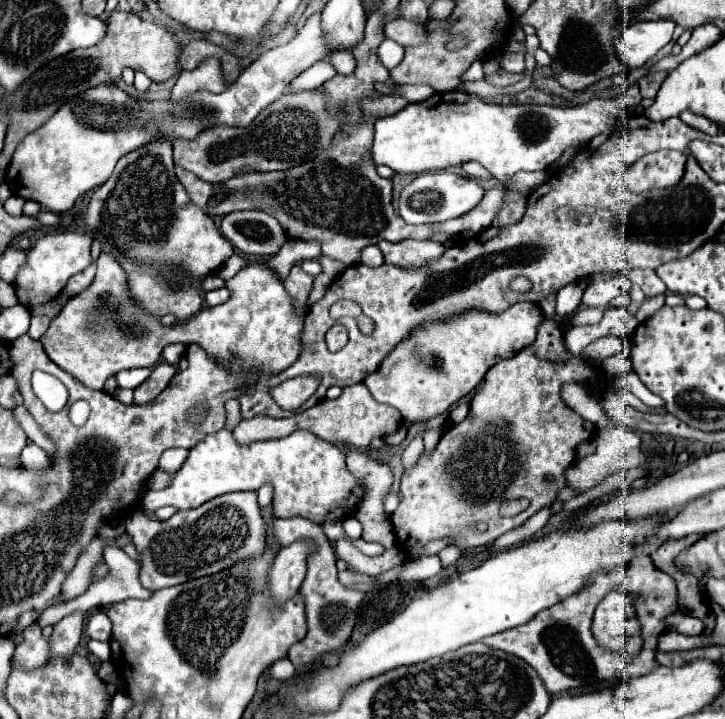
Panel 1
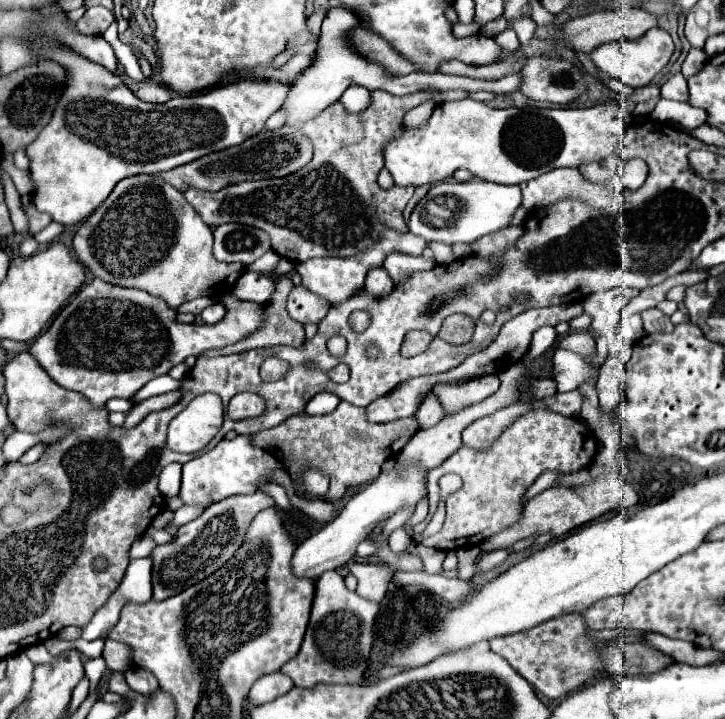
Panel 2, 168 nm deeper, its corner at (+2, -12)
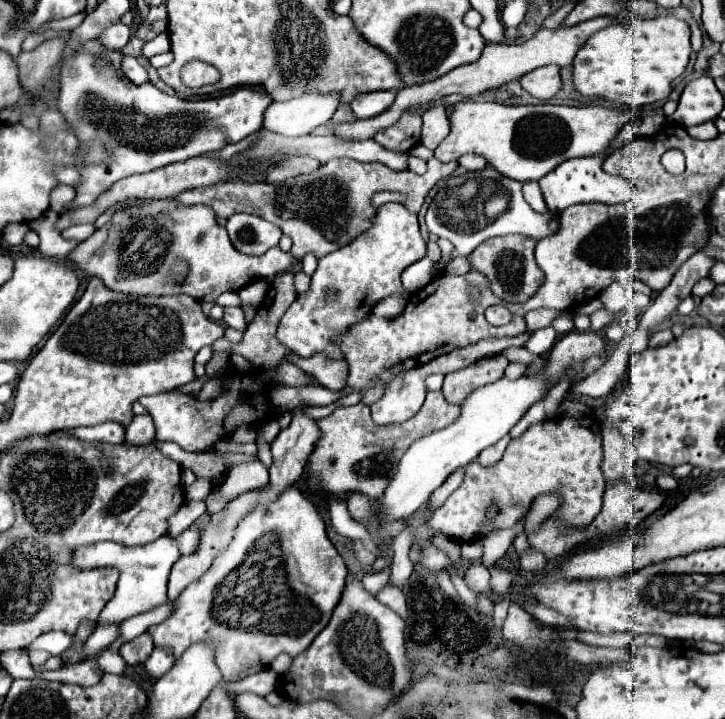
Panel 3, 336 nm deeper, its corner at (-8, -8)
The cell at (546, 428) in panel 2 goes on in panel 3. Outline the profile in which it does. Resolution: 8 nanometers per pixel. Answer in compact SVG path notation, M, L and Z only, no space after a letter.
M564 418L560 422L538 422L532 424L520 438L512 440L504 452L504 458L492 466L484 468L476 460L466 466L464 482L454 490L442 508L434 510L430 518L430 528L458 540L472 540L482 530L486 520L486 510L490 504L496 504L498 514L492 526L512 528L522 520L532 502L540 494L558 494L562 496L560 510L554 512L554 518L568 528L584 528L590 524L600 508L602 494L606 488L600 464L602 464L602 434L600 422L592 418Z

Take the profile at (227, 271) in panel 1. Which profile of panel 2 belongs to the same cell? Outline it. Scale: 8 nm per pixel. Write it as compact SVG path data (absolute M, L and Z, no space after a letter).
M268 250L260 260L256 260L252 266L248 266L248 270L254 270L254 272L268 272L268 274L272 274L274 272L274 268L276 268L276 264L278 264L278 260L280 260L280 256L274 252L274 250Z

